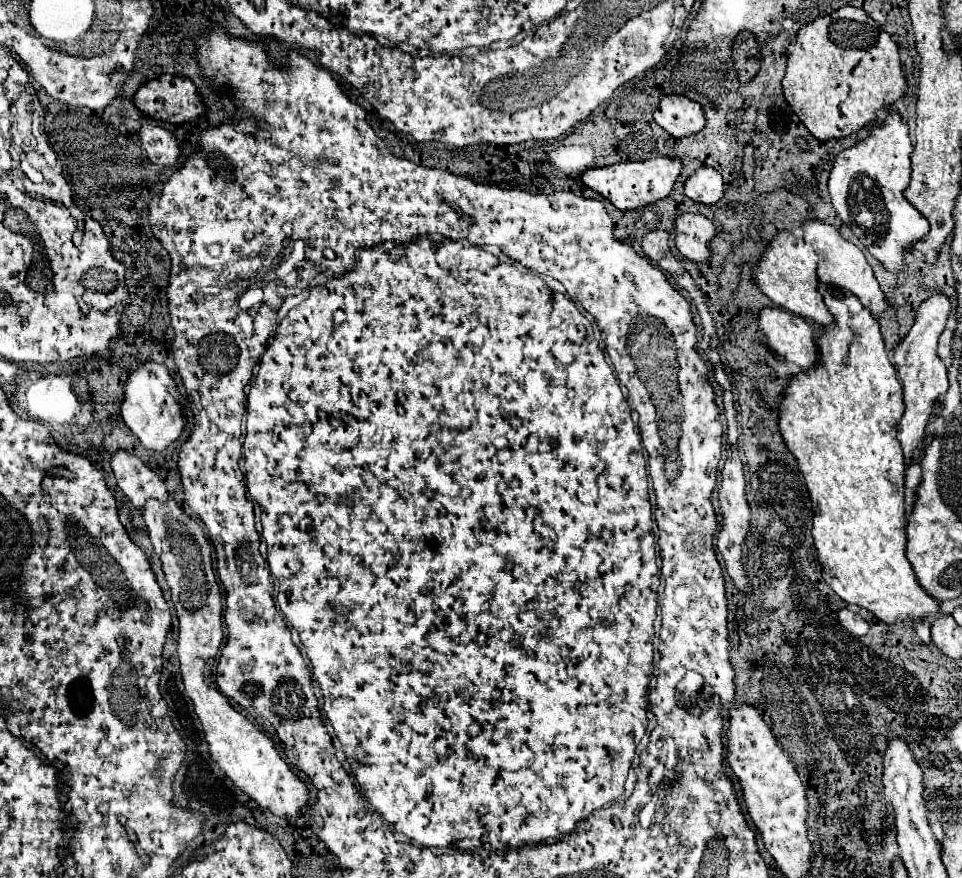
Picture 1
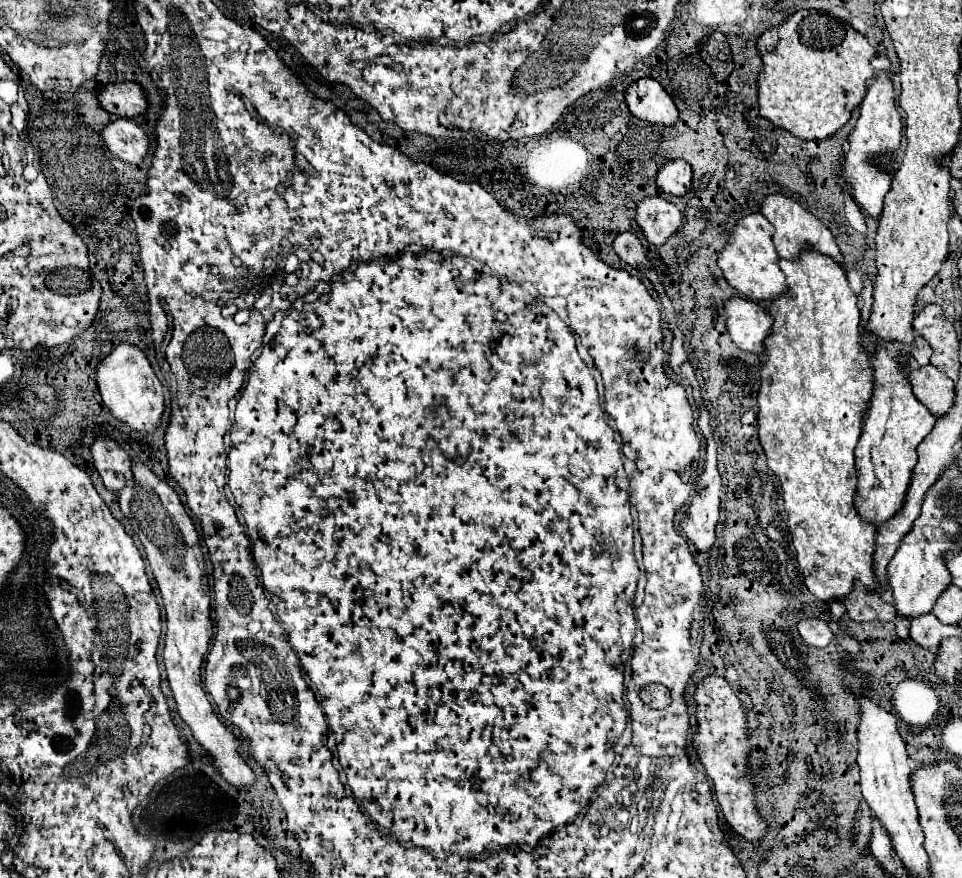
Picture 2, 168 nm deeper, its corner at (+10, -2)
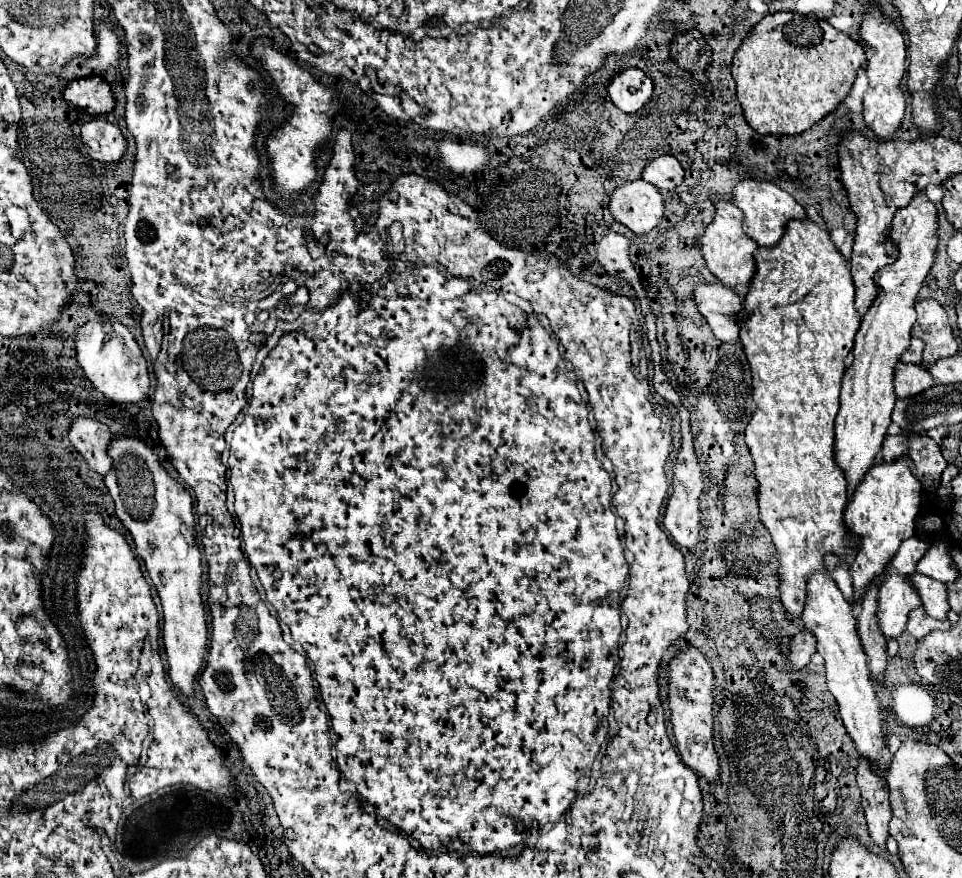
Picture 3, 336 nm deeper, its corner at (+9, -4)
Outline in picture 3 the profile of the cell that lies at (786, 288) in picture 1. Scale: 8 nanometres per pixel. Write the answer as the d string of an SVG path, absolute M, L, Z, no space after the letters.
M719 203L717 211L715 211L715 219L713 223L707 227L705 235L703 235L703 245L701 245L701 253L707 261L707 269L727 287L737 287L737 285L749 285L753 281L755 275L755 249L759 245L749 239L749 235L745 235L743 231L743 211L739 207L735 207L733 203Z

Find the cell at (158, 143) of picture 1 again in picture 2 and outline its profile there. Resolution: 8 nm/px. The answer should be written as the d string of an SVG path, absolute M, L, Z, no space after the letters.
M114 119L102 129L104 145L126 163L142 163L148 153L148 137L132 119Z

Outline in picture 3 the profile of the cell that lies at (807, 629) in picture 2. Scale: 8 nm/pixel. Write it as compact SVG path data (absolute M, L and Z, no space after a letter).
M799 631L791 641L789 667L803 669L811 661L811 655L815 651L817 651L817 639L811 635L811 631Z

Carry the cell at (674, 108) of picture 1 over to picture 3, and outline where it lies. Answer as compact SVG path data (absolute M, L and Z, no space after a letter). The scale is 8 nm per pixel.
M627 69L609 83L609 97L621 111L637 113L653 99L653 81L641 69Z

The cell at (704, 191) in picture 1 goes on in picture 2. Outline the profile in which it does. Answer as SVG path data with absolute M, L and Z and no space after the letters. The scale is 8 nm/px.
M668 159L656 173L656 185L670 195L686 195L690 191L692 169L684 159Z

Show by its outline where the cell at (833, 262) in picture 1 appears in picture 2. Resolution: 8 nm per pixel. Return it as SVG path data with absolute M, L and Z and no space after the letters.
M774 193L774 195L766 195L760 205L758 205L760 213L772 223L774 227L774 235L772 235L772 241L776 245L776 251L782 259L790 259L790 261L796 261L798 259L798 253L804 251L808 245L814 247L816 251L824 253L824 255L830 255L836 263L842 263L844 257L832 237L832 233L824 227L822 221L818 221L812 213L808 213L806 209L802 209L792 197L786 197L784 193Z

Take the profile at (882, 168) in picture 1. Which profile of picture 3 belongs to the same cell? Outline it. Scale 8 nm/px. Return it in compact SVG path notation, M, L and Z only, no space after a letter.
M873 3L867 5L865 21L861 25L861 37L875 49L873 57L867 63L867 77L869 77L869 89L865 91L863 99L863 119L865 125L879 137L893 137L897 129L901 127L901 121L905 117L905 97L899 89L903 73L905 73L905 43L899 33L899 29L887 21L881 11L875 9Z

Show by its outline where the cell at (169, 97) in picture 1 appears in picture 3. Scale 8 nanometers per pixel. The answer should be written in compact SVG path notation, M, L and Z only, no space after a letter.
M91 75L85 79L73 81L67 89L65 95L67 103L85 115L107 115L115 109L115 95L111 85L101 79L99 75Z

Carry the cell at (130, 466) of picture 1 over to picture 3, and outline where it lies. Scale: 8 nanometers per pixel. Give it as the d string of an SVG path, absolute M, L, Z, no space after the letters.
M79 417L71 423L69 439L93 471L97 471L103 477L109 473L109 469L113 467L113 459L109 457L107 449L113 441L113 435L107 425L91 417Z

